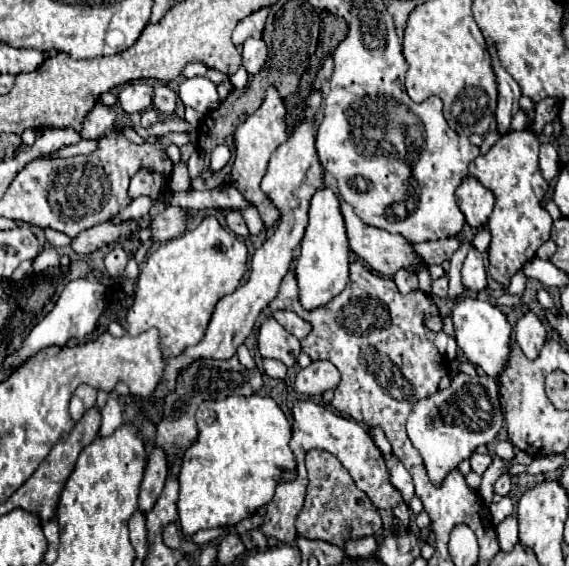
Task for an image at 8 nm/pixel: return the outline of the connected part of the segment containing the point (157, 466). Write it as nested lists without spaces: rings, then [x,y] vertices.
[[[155,447],[149,453],[145,477],[141,483],[141,493],[139,493],[139,511],[141,513],[147,515],[153,509],[153,505],[157,503],[157,499],[163,491],[165,479],[167,479],[167,459],[165,459],[163,449]]]

